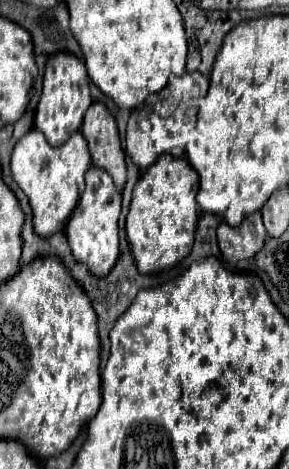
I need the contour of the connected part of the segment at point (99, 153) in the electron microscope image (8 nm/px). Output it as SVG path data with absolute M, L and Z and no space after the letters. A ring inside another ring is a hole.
M93 103L87 109L81 133L89 143L91 163L105 169L121 191L125 185L125 155L121 149L115 117L103 103Z

